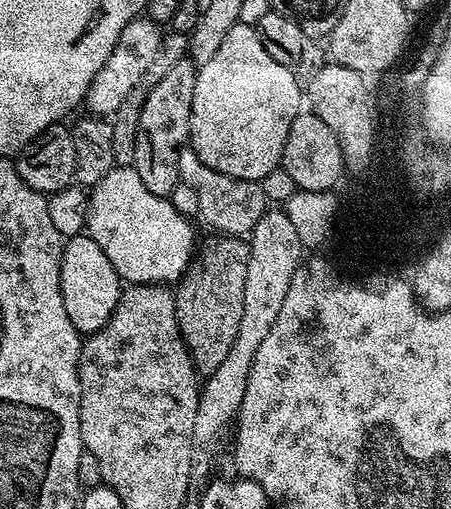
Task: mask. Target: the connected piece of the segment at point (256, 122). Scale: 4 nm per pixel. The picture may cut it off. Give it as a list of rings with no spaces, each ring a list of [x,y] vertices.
[[[236,23],[233,29],[229,29],[229,33],[225,33],[225,41],[221,41],[212,59],[201,64],[195,72],[190,150],[195,151],[197,157],[209,165],[209,169],[217,169],[217,173],[256,181],[265,178],[282,164],[289,129],[301,113],[301,83],[299,87],[295,73],[292,68],[281,65],[281,61],[273,61],[273,57],[269,57],[255,27]]]

